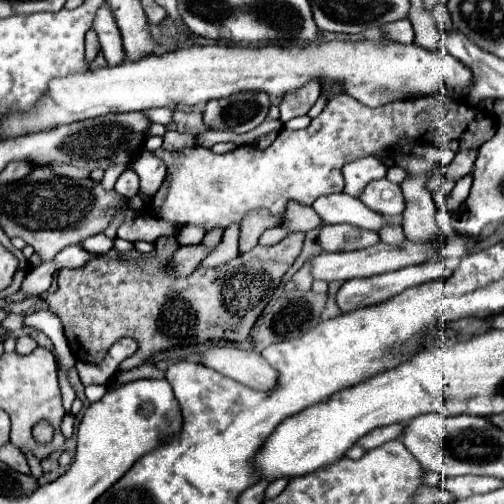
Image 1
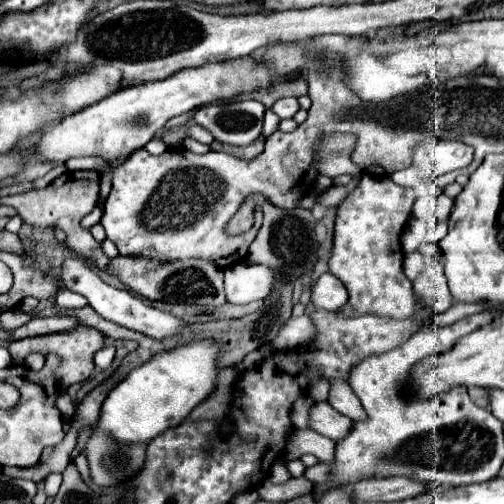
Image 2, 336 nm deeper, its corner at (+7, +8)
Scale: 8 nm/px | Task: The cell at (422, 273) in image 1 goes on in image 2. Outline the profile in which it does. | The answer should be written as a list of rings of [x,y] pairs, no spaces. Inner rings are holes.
[[[331,272],[319,276],[311,288],[311,302],[315,308],[335,312],[347,304],[347,290]]]

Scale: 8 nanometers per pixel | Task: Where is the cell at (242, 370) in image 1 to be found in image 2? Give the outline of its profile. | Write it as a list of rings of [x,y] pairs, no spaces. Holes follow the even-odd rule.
[[[71,254],[69,258],[63,260],[63,266],[61,266],[61,278],[63,278],[63,284],[65,288],[73,290],[73,292],[79,292],[83,294],[87,300],[89,300],[89,306],[99,314],[103,316],[105,320],[111,320],[119,326],[125,326],[125,328],[131,328],[131,330],[137,330],[137,332],[143,332],[151,338],[167,338],[167,336],[173,336],[179,332],[179,328],[183,326],[183,322],[167,312],[161,312],[157,308],[151,308],[147,304],[143,304],[143,300],[127,290],[119,290],[119,288],[113,288],[109,284],[105,284],[89,266],[89,262],[81,256],[75,256]]]

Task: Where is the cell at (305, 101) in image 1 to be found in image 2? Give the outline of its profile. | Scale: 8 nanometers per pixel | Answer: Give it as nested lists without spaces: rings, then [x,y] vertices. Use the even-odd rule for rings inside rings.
[[[281,98],[281,100],[277,100],[277,102],[271,106],[271,110],[273,110],[281,120],[293,118],[295,112],[299,110],[299,102],[297,102],[297,98]]]

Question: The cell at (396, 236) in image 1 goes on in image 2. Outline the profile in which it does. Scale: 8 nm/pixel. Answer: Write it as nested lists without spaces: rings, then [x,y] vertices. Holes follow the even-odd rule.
[[[419,252],[405,254],[403,270],[405,270],[405,274],[407,274],[407,278],[409,278],[409,280],[415,280],[415,278],[423,272],[423,256],[421,256]]]

